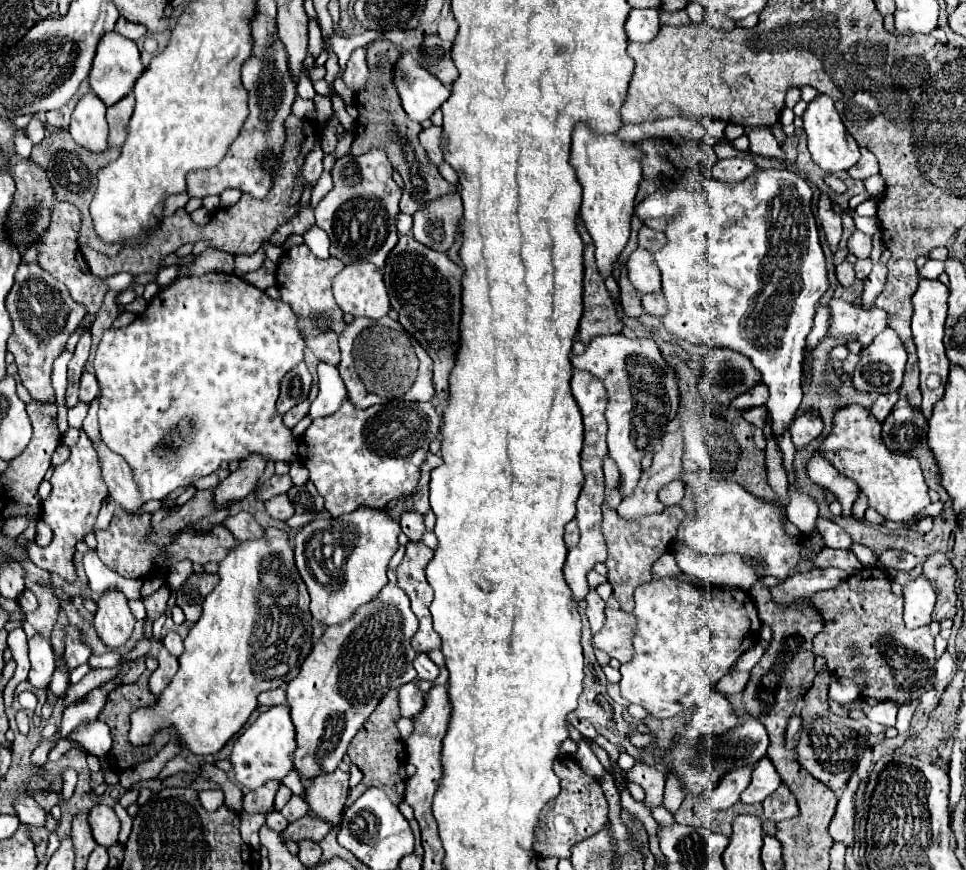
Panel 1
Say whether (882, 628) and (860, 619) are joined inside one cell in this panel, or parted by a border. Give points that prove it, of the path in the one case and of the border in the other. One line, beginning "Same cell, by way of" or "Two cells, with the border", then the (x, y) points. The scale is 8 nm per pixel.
Same cell, by way of (872, 621)

